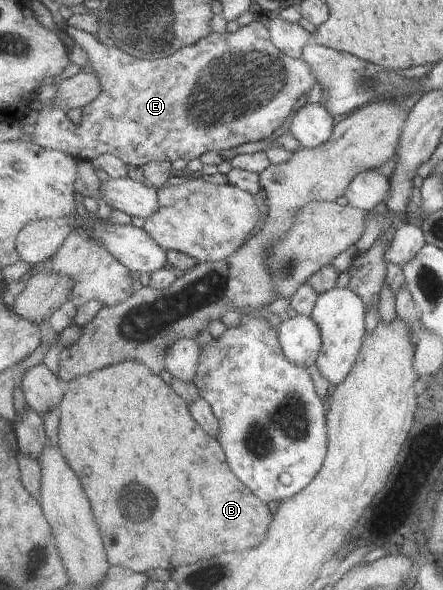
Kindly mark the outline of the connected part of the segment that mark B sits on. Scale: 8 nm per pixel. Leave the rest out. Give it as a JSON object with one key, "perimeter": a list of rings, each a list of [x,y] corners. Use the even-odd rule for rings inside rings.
{"perimeter":[[[136,360],[118,364],[112,363],[112,366],[72,379],[64,387],[65,397],[60,406],[62,409],[62,426],[60,426],[59,444],[66,454],[68,462],[70,462],[70,466],[74,466],[74,472],[82,478],[82,486],[86,486],[86,494],[94,506],[94,518],[100,526],[100,534],[104,538],[106,554],[111,565],[125,566],[139,573],[147,573],[152,569],[164,569],[171,572],[176,568],[186,566],[186,564],[192,565],[210,560],[210,558],[220,556],[220,554],[252,550],[266,540],[268,526],[272,524],[270,505],[258,498],[258,495],[254,494],[253,490],[250,490],[232,472],[232,468],[226,462],[226,454],[220,446],[220,441],[214,440],[206,430],[202,430],[202,426],[192,418],[188,404],[180,398],[177,392],[172,390],[172,385],[166,384],[160,376],[154,376],[154,372],[148,366],[144,366]]]}

